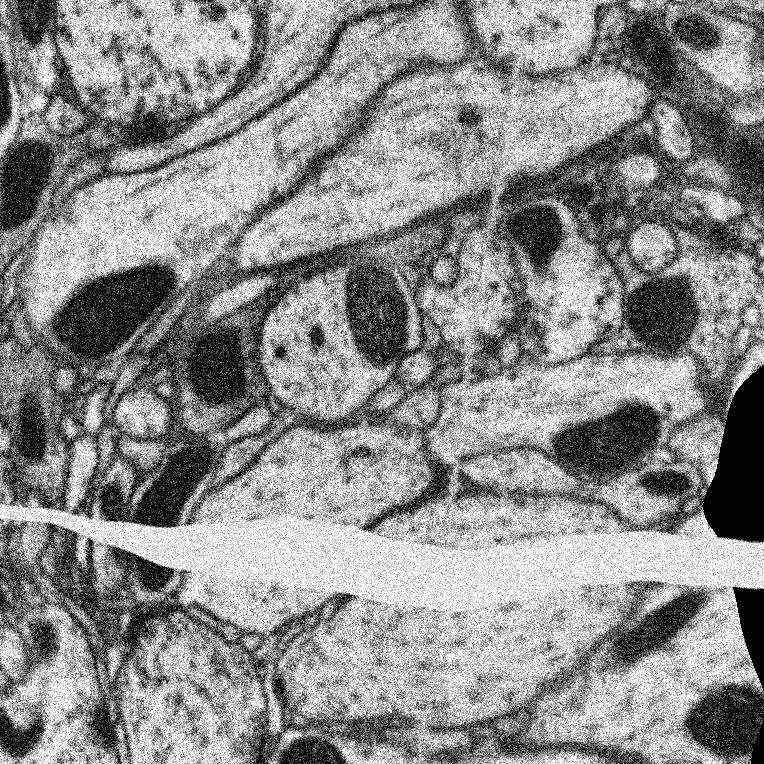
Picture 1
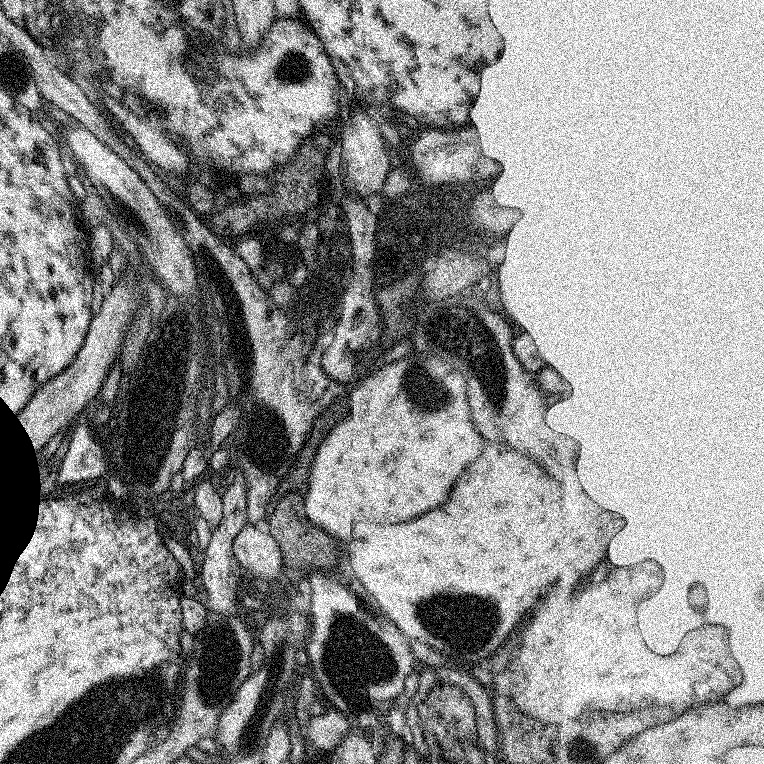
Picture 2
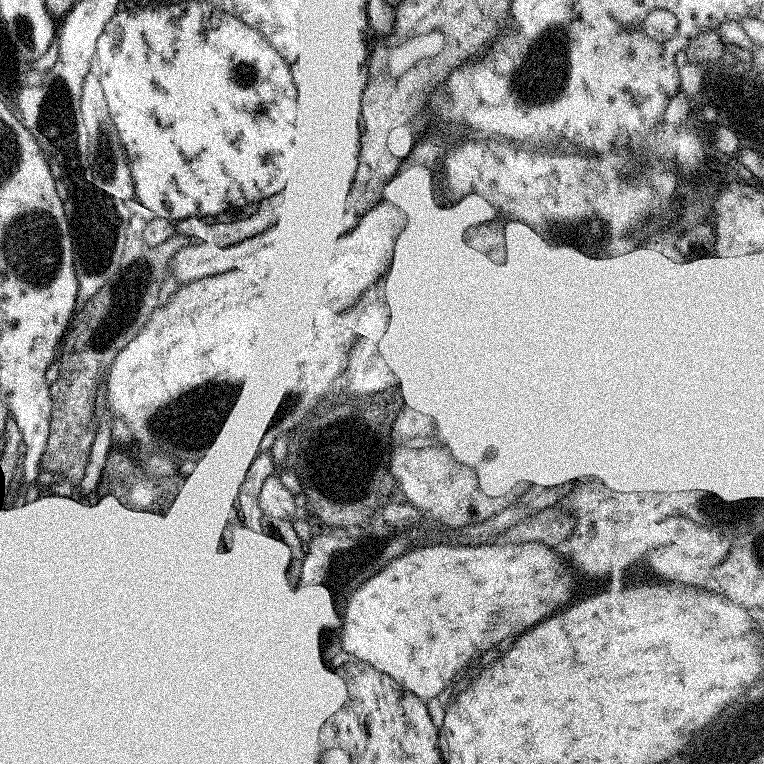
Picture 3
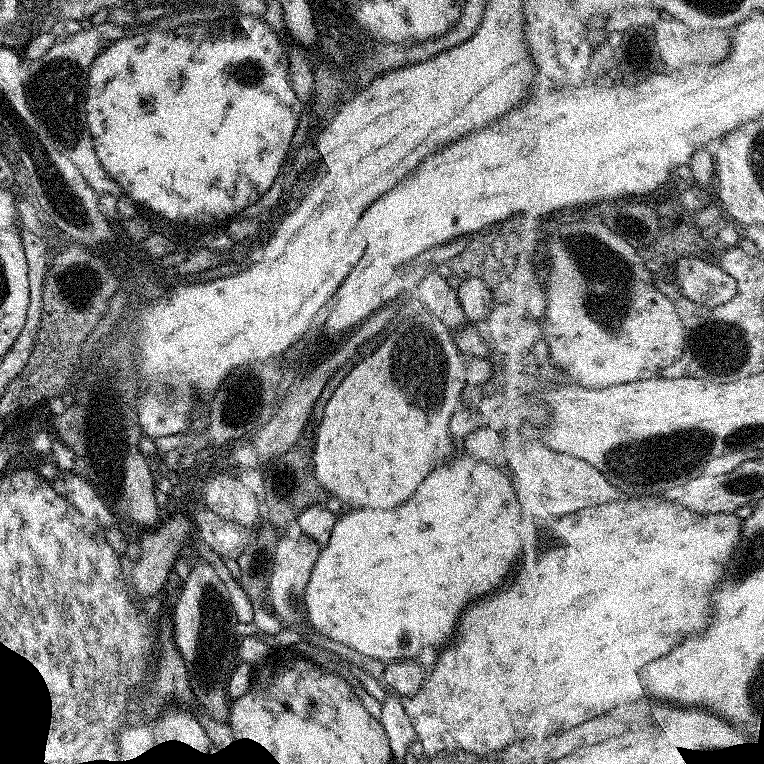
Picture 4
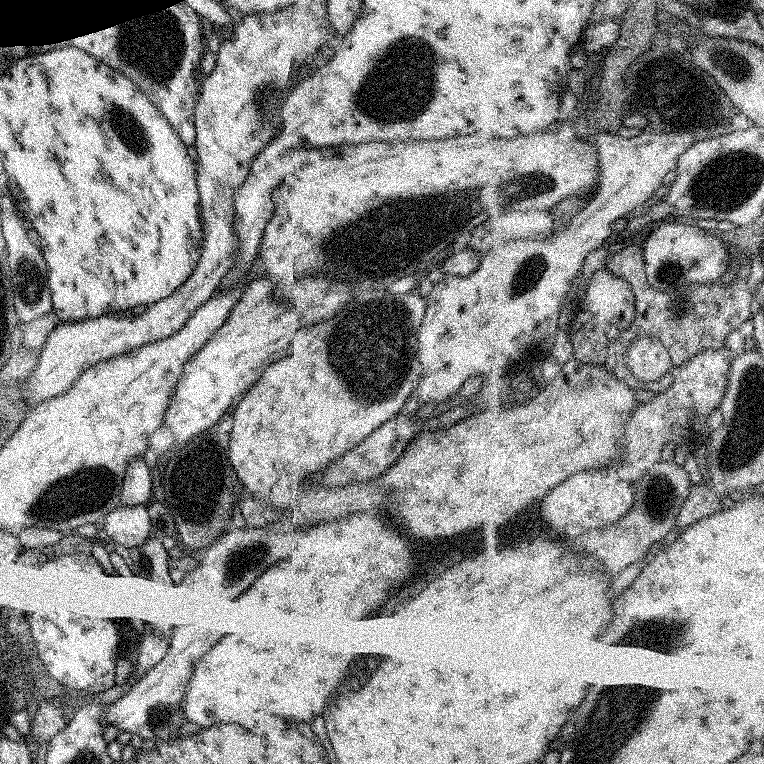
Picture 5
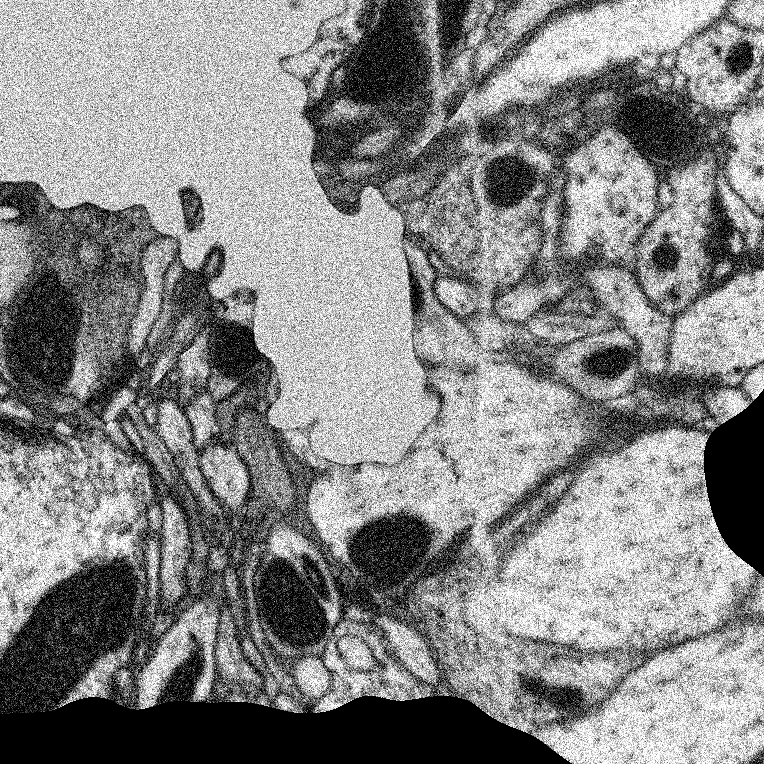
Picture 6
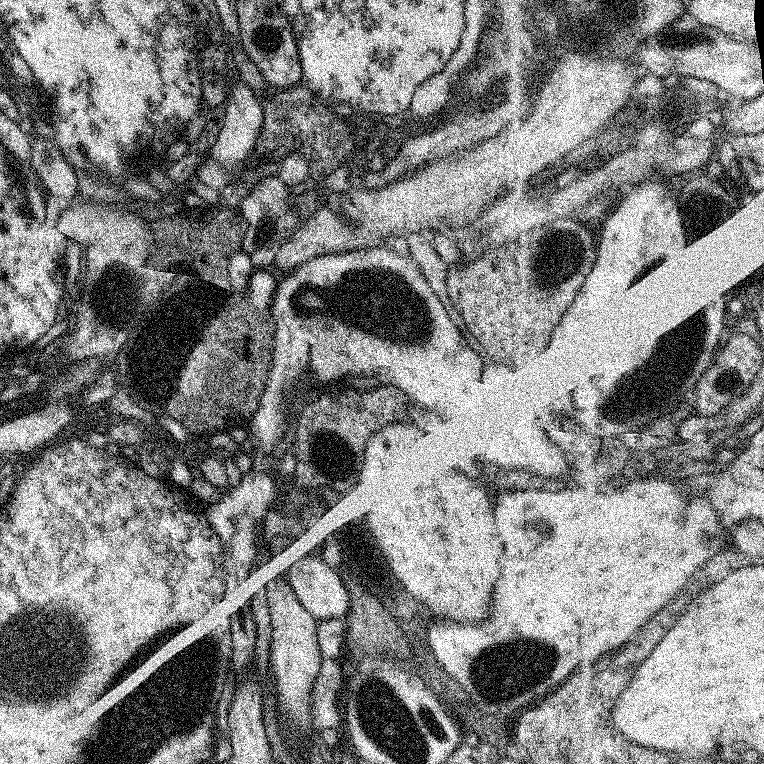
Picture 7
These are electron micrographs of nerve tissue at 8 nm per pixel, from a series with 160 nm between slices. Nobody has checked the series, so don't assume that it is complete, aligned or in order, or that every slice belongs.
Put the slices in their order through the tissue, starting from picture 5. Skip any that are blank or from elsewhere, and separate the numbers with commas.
5, 3, 1, 4, 2, 6, 7

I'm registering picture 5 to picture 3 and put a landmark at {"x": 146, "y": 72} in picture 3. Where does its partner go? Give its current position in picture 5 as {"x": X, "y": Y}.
{"x": 43, "y": 133}

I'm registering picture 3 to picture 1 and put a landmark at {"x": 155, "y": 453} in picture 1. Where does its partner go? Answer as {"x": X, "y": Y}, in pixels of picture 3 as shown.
{"x": 310, "y": 550}

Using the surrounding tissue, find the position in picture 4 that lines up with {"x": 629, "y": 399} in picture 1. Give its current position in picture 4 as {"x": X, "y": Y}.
{"x": 687, "y": 418}

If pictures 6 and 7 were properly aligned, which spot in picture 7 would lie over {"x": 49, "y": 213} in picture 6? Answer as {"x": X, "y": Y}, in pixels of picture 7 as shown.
{"x": 118, "y": 227}

